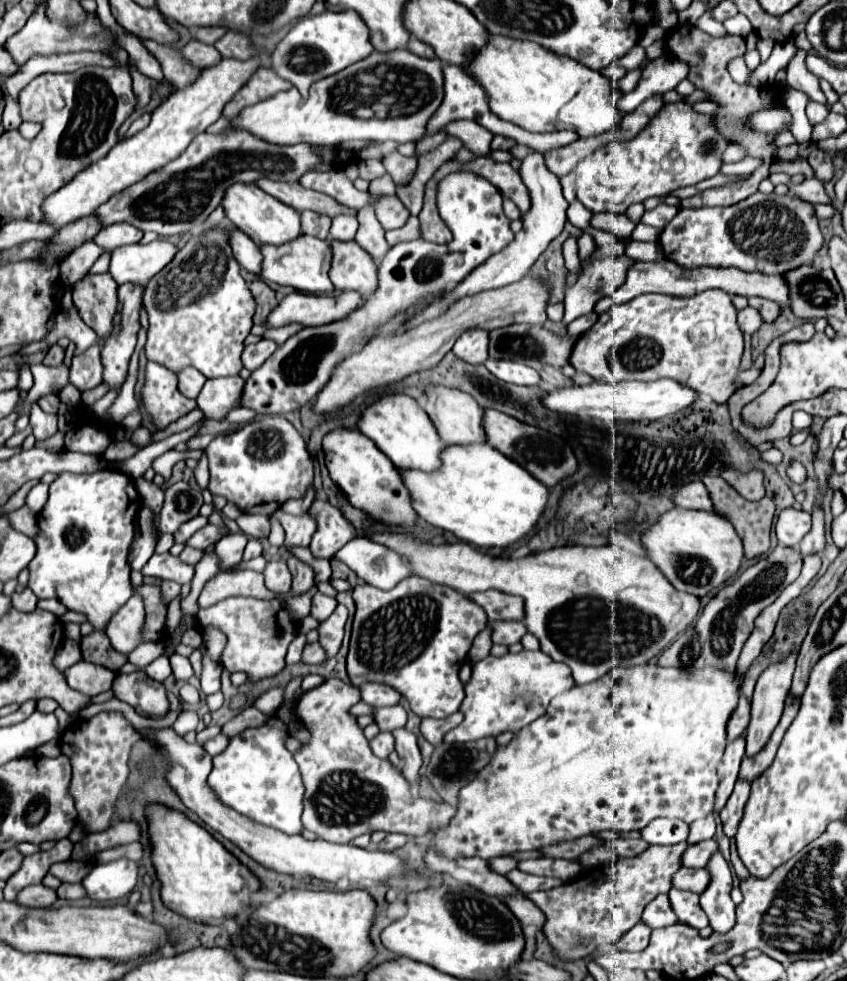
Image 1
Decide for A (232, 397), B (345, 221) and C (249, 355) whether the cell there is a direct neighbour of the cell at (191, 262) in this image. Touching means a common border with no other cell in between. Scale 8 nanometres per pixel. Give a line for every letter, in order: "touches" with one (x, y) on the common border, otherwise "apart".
A: touches (221, 376)
B: apart
C: touches (240, 357)

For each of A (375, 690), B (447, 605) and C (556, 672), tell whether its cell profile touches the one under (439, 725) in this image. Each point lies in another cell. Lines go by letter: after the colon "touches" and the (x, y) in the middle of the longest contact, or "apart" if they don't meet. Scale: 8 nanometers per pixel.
A: apart
B: touches (440, 718)
C: touches (456, 725)

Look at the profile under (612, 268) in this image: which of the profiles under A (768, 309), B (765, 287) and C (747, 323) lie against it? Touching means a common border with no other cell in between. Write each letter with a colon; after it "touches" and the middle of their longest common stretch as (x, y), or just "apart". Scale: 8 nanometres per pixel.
A: apart
B: touches (625, 278)
C: apart

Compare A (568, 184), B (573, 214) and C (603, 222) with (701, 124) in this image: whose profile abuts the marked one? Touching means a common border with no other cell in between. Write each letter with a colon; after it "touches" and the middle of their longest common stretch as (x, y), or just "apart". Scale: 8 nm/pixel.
A: touches (575, 183)
B: touches (584, 205)
C: touches (609, 212)

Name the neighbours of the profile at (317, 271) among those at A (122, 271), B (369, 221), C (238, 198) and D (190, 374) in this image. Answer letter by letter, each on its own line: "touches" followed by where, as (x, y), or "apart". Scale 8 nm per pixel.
A: apart
B: apart
C: touches (280, 244)
D: apart

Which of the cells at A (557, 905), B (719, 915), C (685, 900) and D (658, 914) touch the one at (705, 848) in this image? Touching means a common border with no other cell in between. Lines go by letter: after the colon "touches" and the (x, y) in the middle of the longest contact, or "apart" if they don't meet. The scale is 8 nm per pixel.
A: touches (681, 856)
B: touches (710, 858)
C: apart
D: apart

